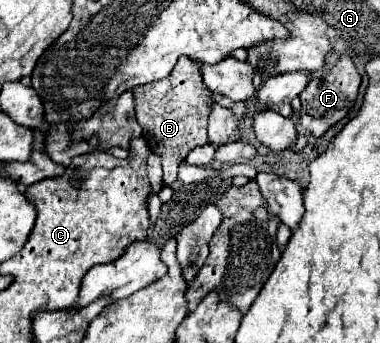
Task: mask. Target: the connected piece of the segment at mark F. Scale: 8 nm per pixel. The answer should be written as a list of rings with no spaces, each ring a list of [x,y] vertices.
[[[341,56],[329,72],[313,74],[311,82],[307,84],[307,90],[303,90],[303,94],[299,96],[303,128],[313,132],[313,136],[317,136],[317,138],[323,136],[331,126],[335,126],[339,120],[343,120],[349,114],[349,110],[353,108],[353,104],[357,100],[359,86],[361,86],[361,74],[357,72],[357,68],[349,56]]]

